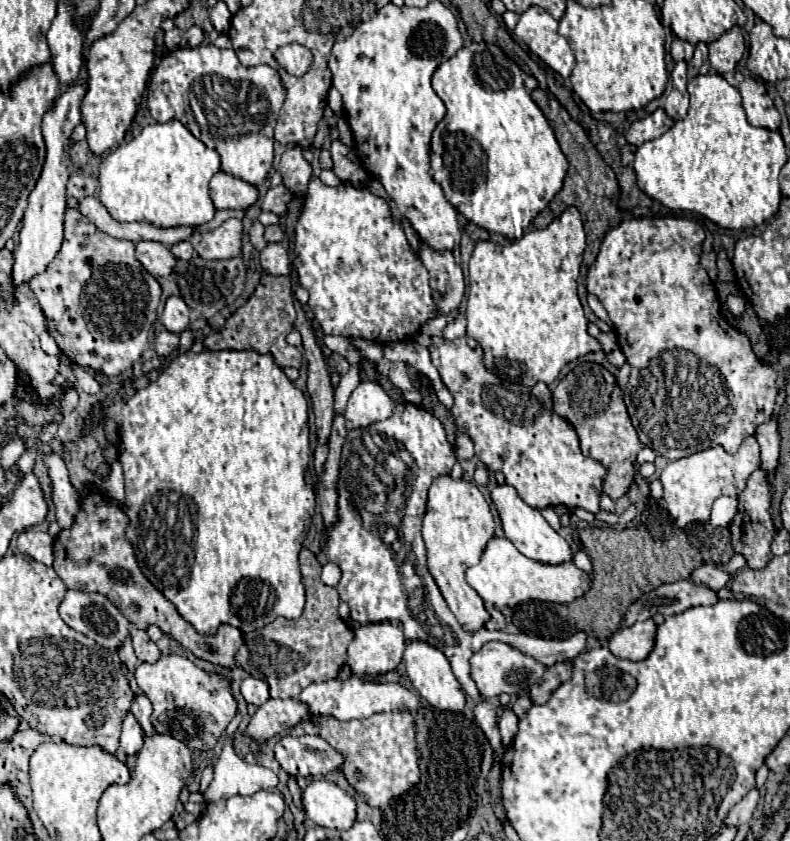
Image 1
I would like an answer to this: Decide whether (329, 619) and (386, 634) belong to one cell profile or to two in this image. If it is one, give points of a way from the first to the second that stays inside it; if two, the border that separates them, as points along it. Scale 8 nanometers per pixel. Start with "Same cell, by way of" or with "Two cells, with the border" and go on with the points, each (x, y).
Two cells, with the border (347, 664), (347, 648), (348, 645), (350, 645), (350, 643), (353, 641), (353, 630)

